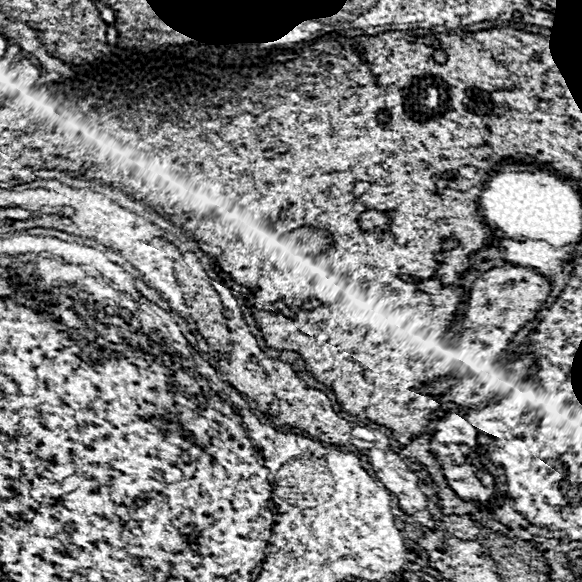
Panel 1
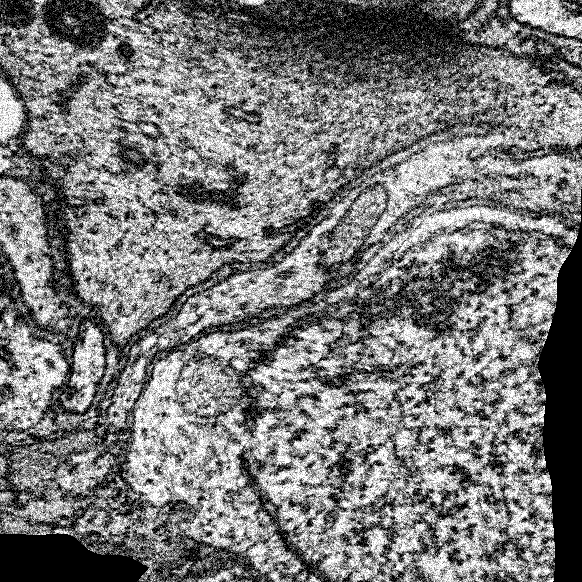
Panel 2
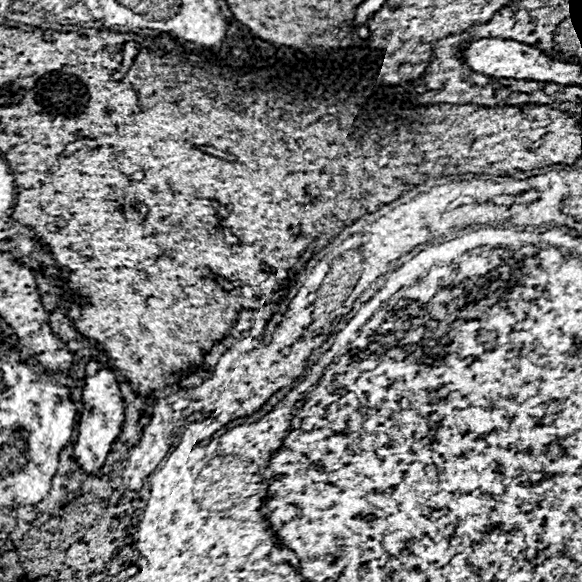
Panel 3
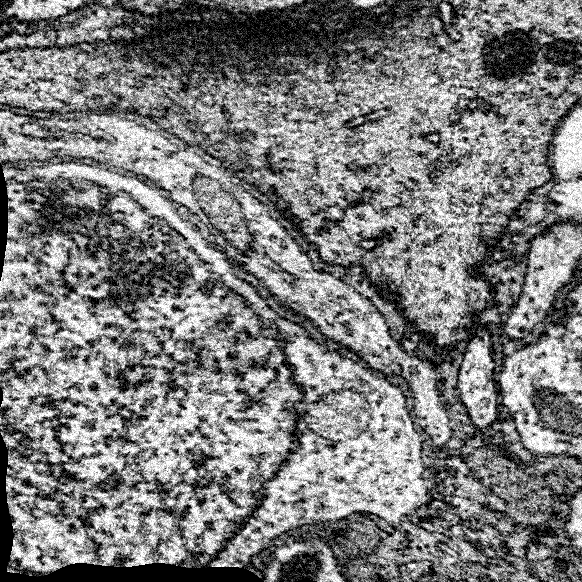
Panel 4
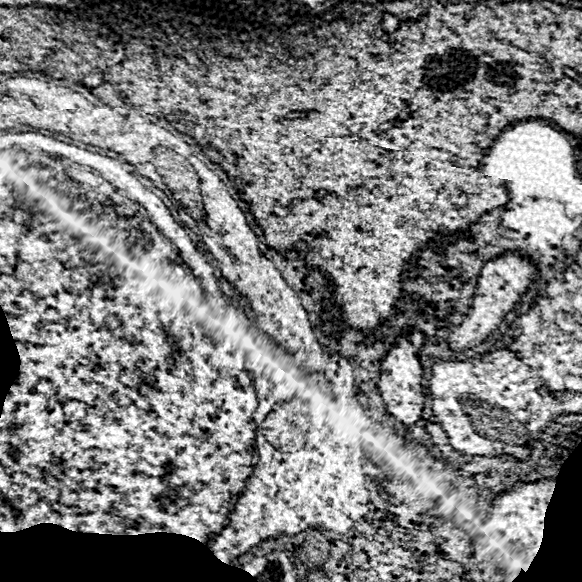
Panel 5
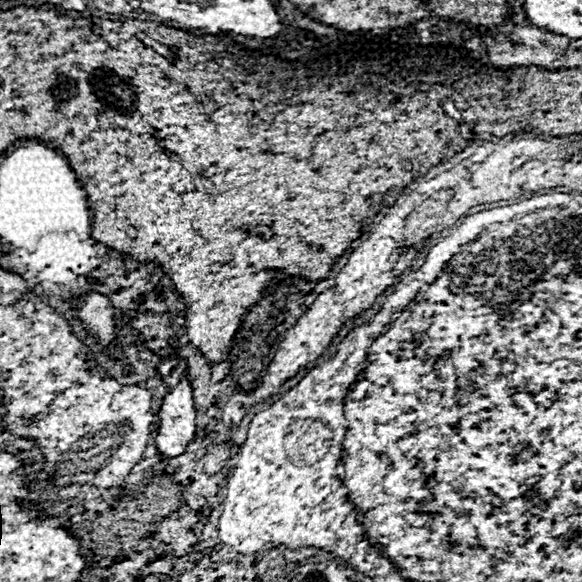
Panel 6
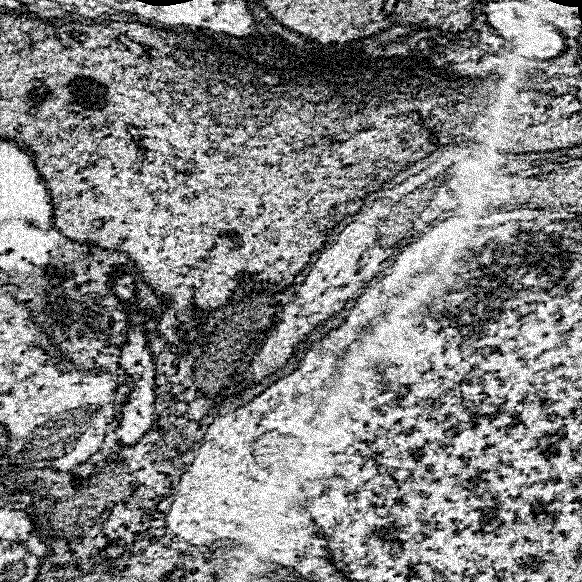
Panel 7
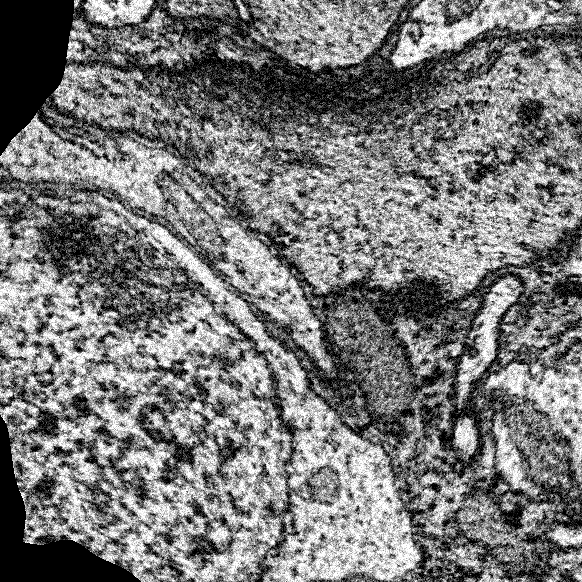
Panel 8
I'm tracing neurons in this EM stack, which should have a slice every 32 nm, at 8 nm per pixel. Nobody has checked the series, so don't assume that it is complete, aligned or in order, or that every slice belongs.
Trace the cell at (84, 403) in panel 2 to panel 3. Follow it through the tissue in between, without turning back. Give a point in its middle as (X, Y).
(101, 416)

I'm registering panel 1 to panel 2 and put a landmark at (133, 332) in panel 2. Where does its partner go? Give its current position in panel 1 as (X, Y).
(388, 423)

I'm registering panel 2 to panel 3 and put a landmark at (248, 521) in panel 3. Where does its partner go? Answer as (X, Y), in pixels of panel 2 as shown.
(236, 434)

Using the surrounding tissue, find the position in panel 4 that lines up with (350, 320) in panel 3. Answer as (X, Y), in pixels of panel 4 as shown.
(210, 249)

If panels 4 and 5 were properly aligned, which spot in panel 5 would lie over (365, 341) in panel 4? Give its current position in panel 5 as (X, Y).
(290, 336)

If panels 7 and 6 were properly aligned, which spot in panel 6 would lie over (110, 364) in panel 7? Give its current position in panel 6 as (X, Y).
(148, 369)

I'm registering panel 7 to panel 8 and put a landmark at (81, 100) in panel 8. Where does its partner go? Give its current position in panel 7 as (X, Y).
(552, 130)

